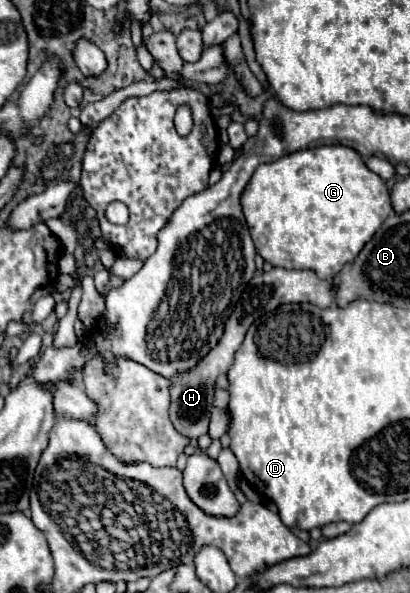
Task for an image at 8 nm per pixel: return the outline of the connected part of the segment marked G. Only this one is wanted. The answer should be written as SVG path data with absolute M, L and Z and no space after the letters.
M326 145L260 165L246 185L242 209L264 261L284 269L310 269L322 279L332 279L380 229L392 203L386 183L368 169L358 151Z

